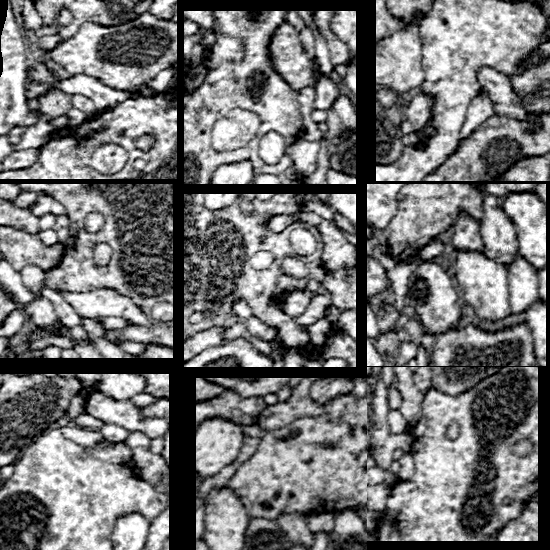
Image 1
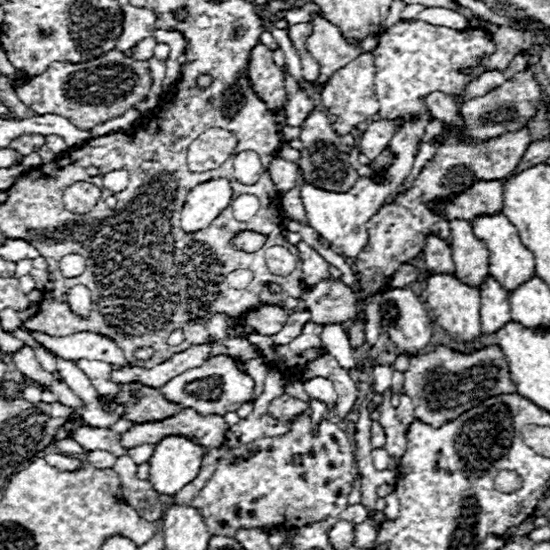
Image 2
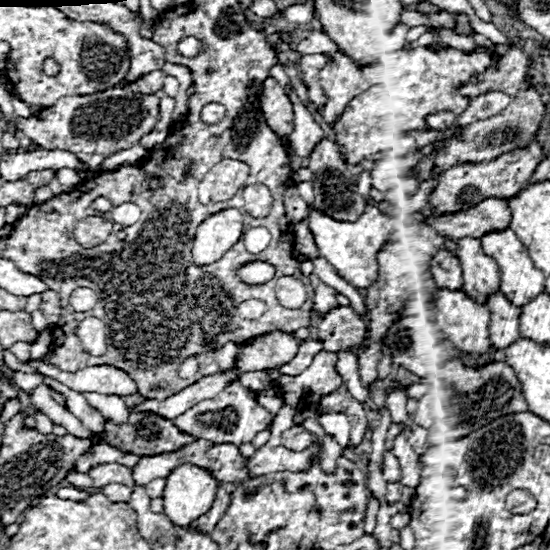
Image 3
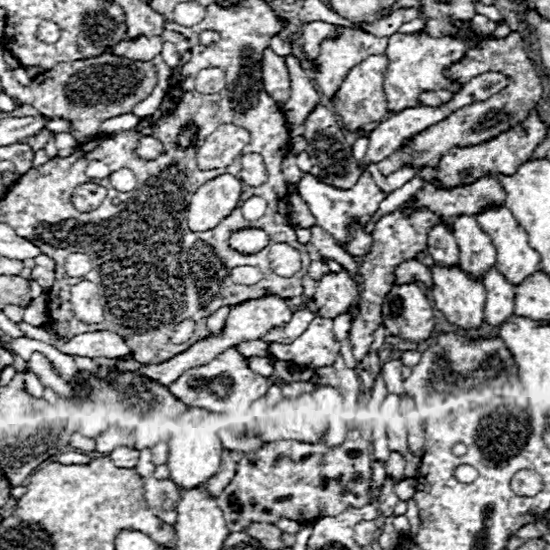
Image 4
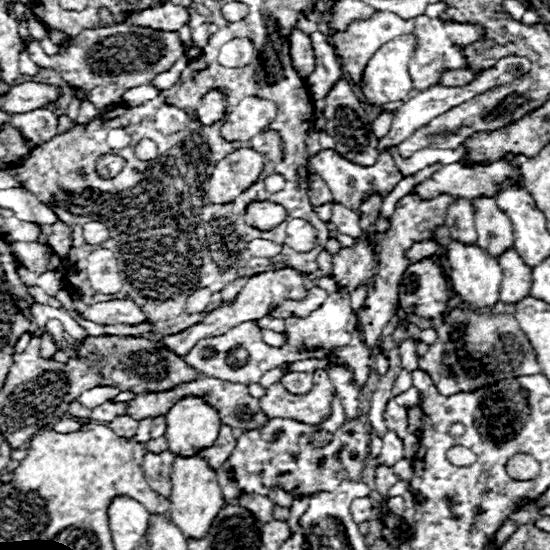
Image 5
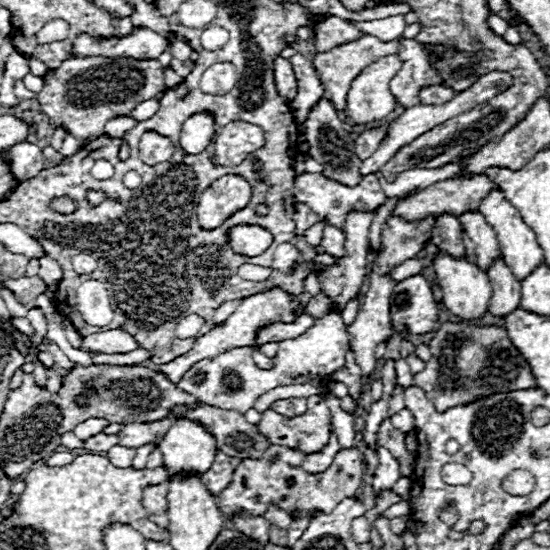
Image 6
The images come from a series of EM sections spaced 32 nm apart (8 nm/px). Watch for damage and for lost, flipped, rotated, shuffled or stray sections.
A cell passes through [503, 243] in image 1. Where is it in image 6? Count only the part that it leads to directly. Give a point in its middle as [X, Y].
[482, 247]

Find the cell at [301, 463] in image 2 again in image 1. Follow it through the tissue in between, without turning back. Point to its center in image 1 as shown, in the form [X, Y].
[326, 463]

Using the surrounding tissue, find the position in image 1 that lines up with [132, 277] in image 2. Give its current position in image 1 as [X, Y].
[154, 235]

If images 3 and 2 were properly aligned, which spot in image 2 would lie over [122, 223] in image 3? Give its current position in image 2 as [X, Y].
[111, 189]

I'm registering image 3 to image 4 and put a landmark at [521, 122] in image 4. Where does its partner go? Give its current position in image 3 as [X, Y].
[522, 141]

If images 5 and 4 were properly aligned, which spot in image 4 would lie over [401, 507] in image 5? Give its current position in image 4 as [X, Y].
[405, 527]

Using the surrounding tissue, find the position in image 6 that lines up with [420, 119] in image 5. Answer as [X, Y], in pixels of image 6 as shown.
[404, 139]

